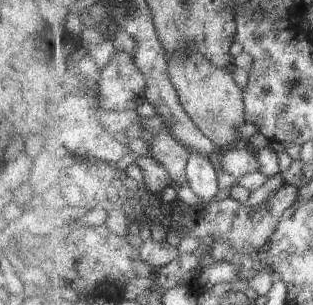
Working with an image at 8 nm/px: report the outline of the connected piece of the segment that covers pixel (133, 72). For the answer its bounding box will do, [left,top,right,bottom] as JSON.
[99,51,149,111]

